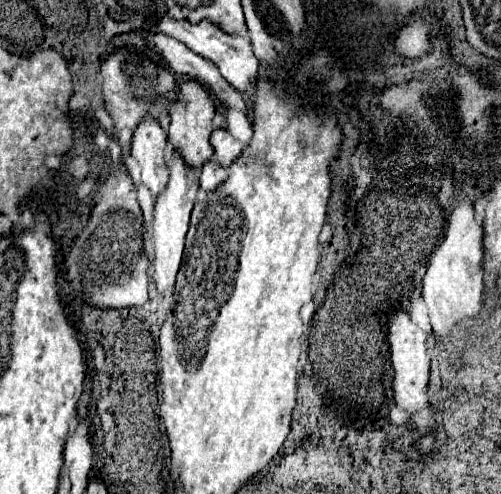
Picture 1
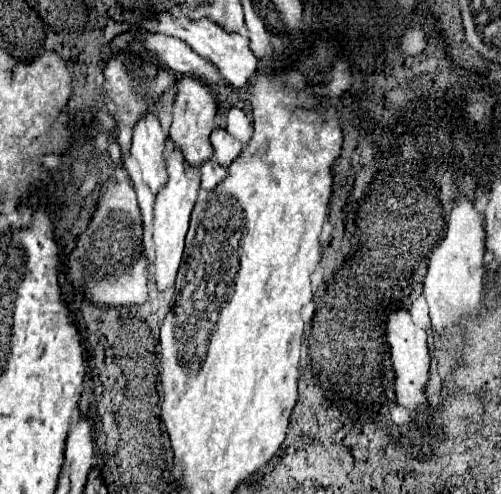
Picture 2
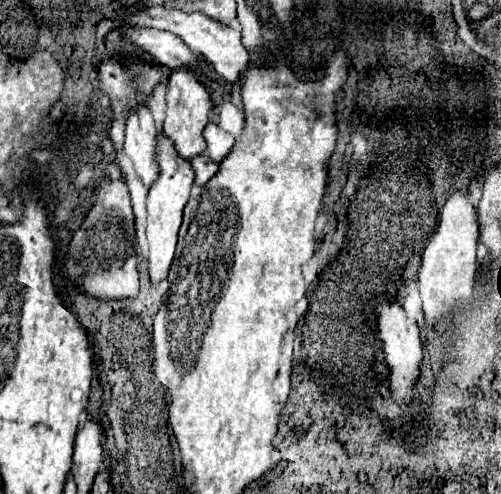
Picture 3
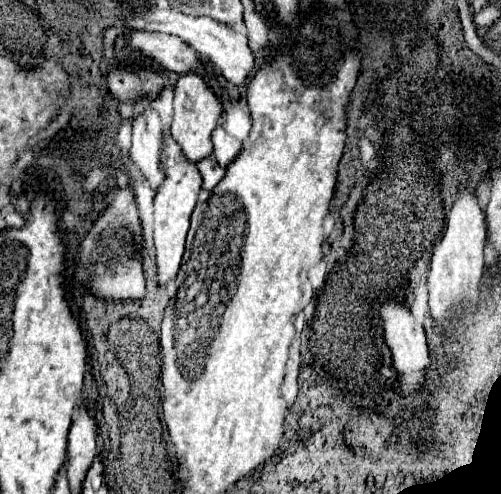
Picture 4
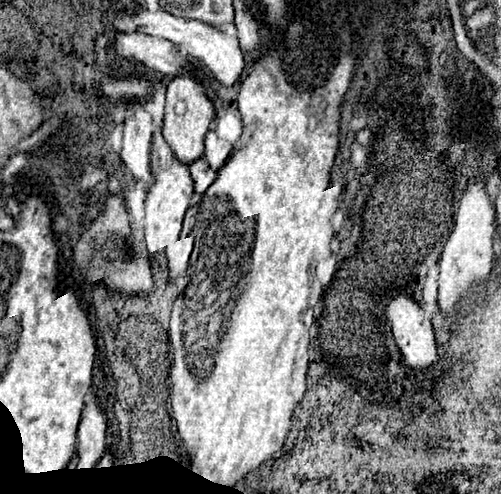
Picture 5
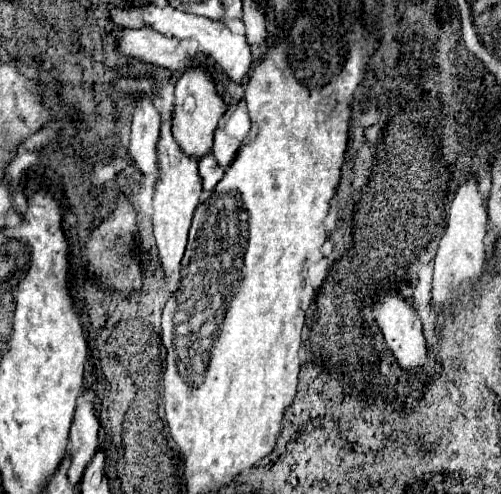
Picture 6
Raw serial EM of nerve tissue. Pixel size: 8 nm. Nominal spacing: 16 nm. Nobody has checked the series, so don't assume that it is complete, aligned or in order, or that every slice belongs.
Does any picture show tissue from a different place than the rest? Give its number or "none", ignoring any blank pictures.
none

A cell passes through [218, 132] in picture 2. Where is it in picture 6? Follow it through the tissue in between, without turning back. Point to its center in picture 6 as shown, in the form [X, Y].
[225, 148]

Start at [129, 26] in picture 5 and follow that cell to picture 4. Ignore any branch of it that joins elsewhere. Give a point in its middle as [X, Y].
[230, 51]

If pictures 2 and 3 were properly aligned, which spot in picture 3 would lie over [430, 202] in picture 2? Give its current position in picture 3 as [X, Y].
[423, 197]

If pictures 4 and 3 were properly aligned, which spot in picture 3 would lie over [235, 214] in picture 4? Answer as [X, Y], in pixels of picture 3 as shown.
[228, 209]

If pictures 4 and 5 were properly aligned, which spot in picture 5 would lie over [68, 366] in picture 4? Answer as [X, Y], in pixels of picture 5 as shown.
[77, 363]

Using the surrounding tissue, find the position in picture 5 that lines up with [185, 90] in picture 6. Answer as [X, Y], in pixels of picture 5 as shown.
[176, 93]

